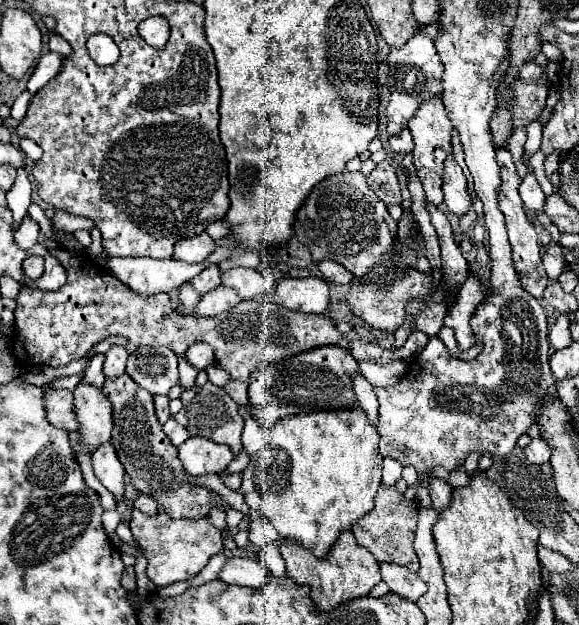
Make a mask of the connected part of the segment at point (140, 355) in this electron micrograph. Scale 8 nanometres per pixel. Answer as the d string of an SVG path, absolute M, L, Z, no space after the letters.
M142 346L128 354L126 374L150 394L168 394L178 384L178 356L166 346Z

